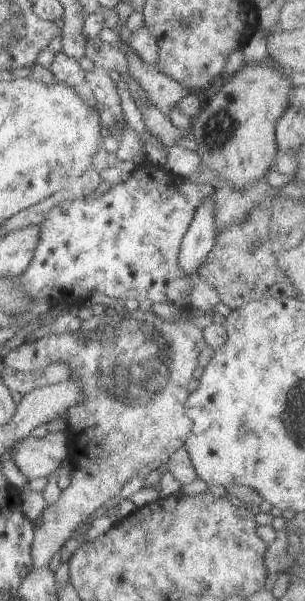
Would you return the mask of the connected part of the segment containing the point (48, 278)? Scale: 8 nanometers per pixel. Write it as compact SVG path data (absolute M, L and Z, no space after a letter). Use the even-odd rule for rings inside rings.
M146 161L135 167L126 182L110 187L98 198L90 193L73 202L66 200L49 210L39 225L40 242L29 268L18 277L22 292L32 304L45 302L51 308L61 304L75 306L94 290L122 301L172 302L176 308L189 308L189 294L196 280L186 276L178 266L181 240L200 202L215 191L216 186L197 186L187 180L176 179L167 170Z

